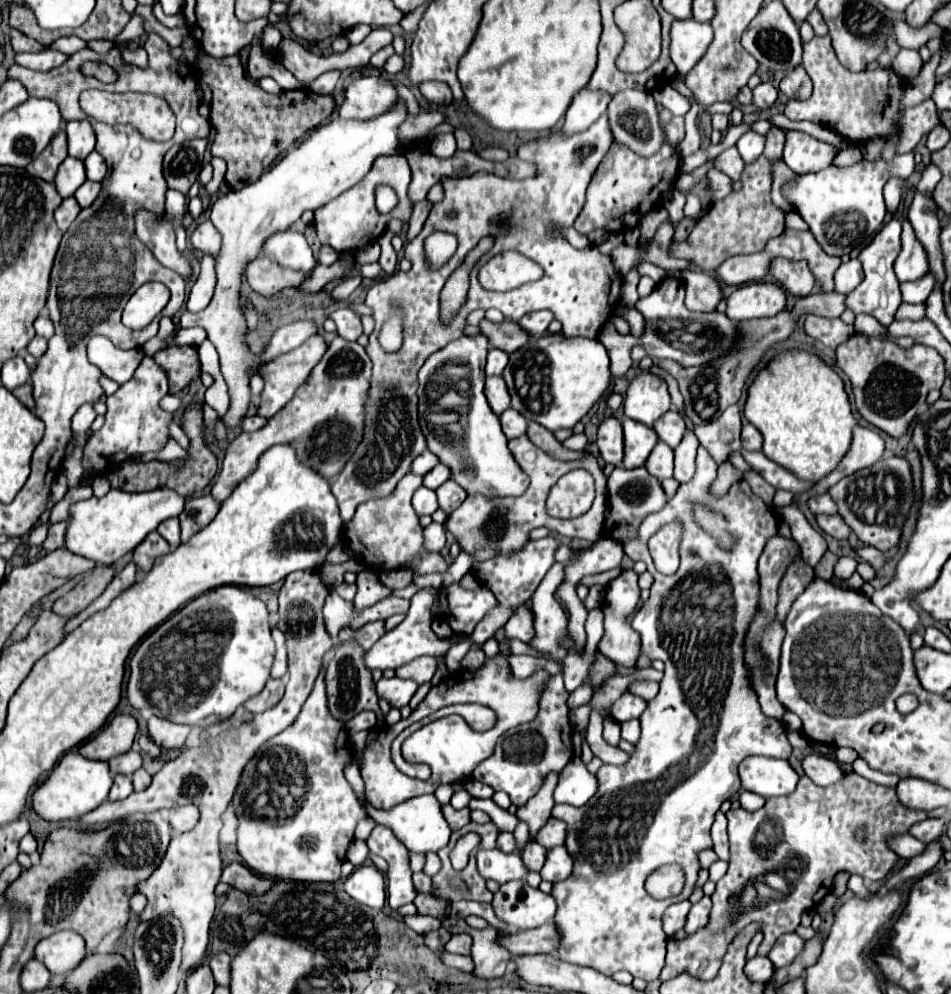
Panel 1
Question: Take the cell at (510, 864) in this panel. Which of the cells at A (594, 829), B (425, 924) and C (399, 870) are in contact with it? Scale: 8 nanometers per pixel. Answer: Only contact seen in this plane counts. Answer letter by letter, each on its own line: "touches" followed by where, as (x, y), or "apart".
A: apart
B: apart
C: apart

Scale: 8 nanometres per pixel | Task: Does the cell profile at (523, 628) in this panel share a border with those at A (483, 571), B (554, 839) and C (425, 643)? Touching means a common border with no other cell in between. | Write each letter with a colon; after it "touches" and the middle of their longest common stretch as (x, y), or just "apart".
A: touches (512, 612)
B: apart
C: apart

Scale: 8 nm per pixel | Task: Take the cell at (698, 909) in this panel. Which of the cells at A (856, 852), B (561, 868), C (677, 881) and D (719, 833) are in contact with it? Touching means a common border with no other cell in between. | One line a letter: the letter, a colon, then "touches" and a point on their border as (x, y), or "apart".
A: touches (708, 917)
B: apart
C: apart
D: apart

